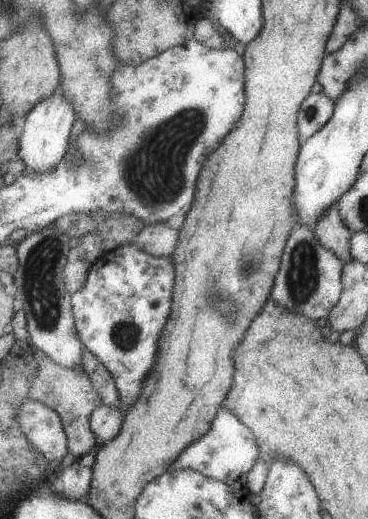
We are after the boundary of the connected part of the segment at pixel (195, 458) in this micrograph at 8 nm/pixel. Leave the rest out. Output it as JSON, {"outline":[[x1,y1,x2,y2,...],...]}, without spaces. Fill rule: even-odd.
{"outline":[[224,405,212,421,210,431,204,433,204,437,200,437,198,441,194,441,188,449,184,449,180,457,174,461,173,467,194,469,208,477,227,482,240,493,244,493,250,471,256,467,260,458,257,435]]}

